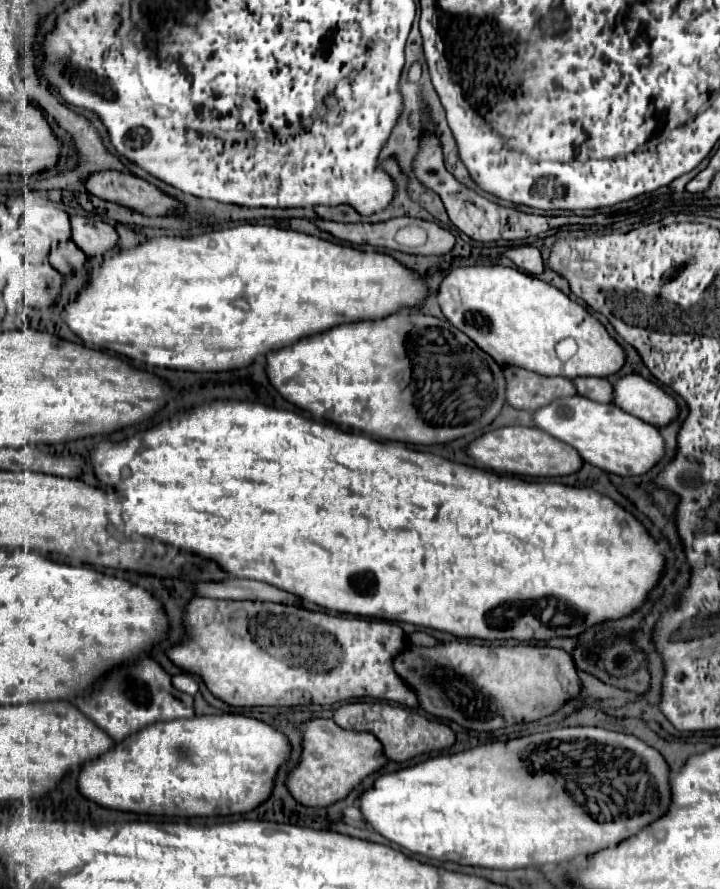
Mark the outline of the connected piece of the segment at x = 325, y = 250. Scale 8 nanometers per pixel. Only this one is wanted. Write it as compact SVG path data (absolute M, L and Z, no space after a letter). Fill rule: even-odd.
M244 223L232 229L224 231L210 231L202 233L196 237L158 237L150 239L144 245L138 245L130 251L122 251L114 257L106 257L102 265L92 273L90 283L84 287L84 291L66 307L64 319L70 325L74 333L78 333L80 339L86 341L86 345L100 347L104 351L114 351L118 355L124 355L136 363L152 365L152 367L168 367L168 369L186 369L186 371L232 371L232 369L242 369L250 367L258 355L266 355L274 349L284 349L290 347L292 343L298 343L300 339L326 333L334 329L336 325L344 323L360 323L360 321L378 321L382 317L388 317L392 313L400 313L402 309L418 309L424 299L428 297L428 285L422 275L416 271L404 267L400 261L386 253L378 251L358 251L354 247L344 247L336 245L330 241L324 241L320 237L312 237L306 233L290 231L290 229L278 229L278 227L268 227L268 225L252 225ZM236 297L244 297L250 305L248 311L242 311L232 305Z

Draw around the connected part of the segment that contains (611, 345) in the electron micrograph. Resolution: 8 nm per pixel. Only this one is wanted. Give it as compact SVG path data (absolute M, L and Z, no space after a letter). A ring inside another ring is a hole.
M456 267L444 277L438 303L444 317L500 365L522 367L538 375L576 379L578 375L610 377L626 363L624 347L580 303L572 301L554 285L512 267ZM565 339L571 345L577 343L578 350L572 359L560 361L554 347Z

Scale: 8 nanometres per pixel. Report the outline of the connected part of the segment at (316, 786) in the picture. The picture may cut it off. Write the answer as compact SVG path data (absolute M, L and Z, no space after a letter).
M316 719L302 727L302 761L286 785L292 797L306 807L328 807L348 797L348 793L368 775L388 763L382 743L372 733L356 733L338 727L332 719Z

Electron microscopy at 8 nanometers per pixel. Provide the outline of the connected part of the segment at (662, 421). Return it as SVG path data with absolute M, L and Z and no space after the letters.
M626 375L614 383L614 405L658 427L672 423L680 413L672 395L640 375Z

